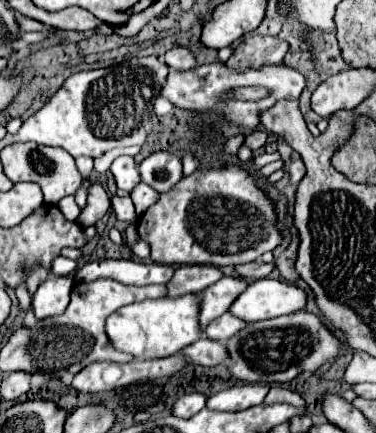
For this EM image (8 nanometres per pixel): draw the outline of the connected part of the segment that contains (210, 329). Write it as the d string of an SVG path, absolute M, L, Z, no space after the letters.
M225 313L219 319L211 321L205 327L205 337L209 339L217 339L217 341L227 341L231 339L235 333L239 333L243 327L247 327L245 321L241 321L239 317L235 317L233 313Z

